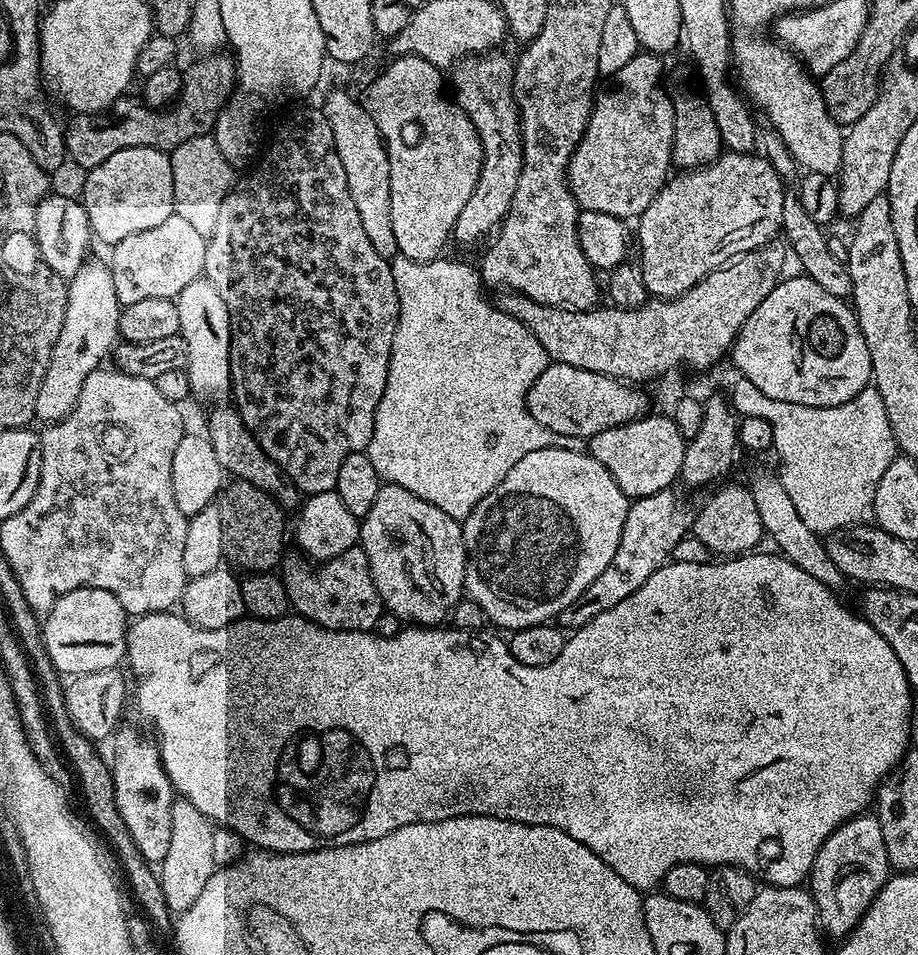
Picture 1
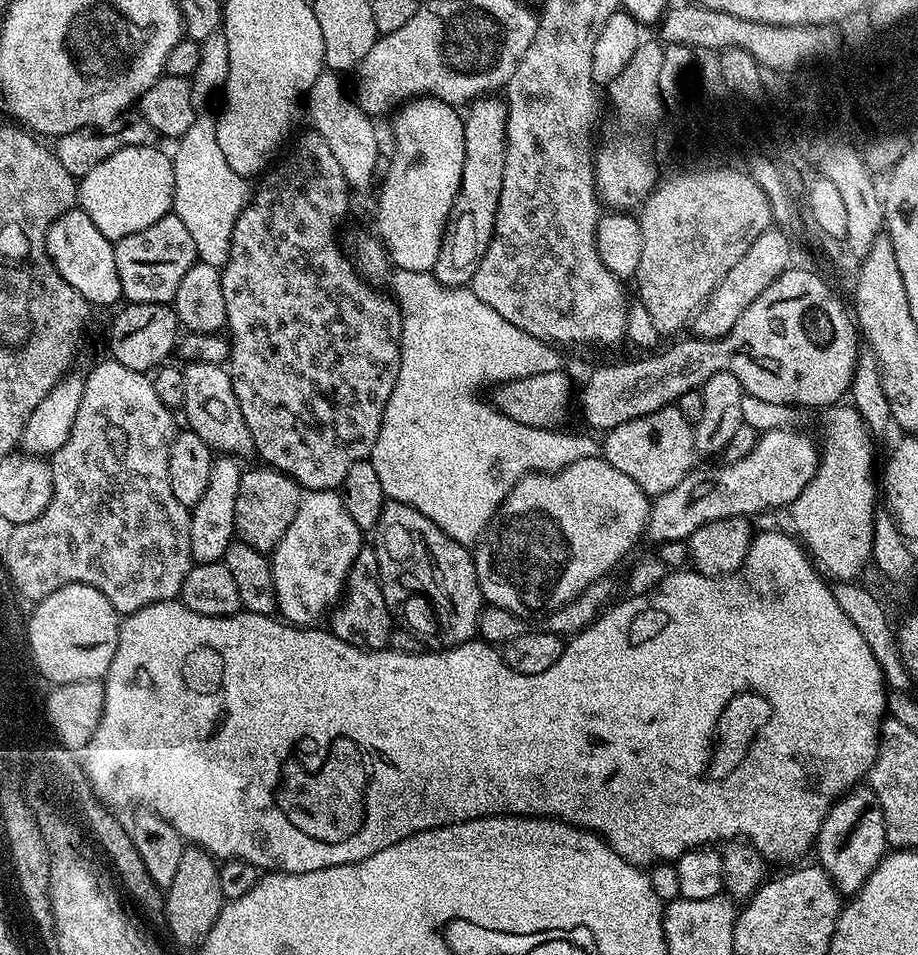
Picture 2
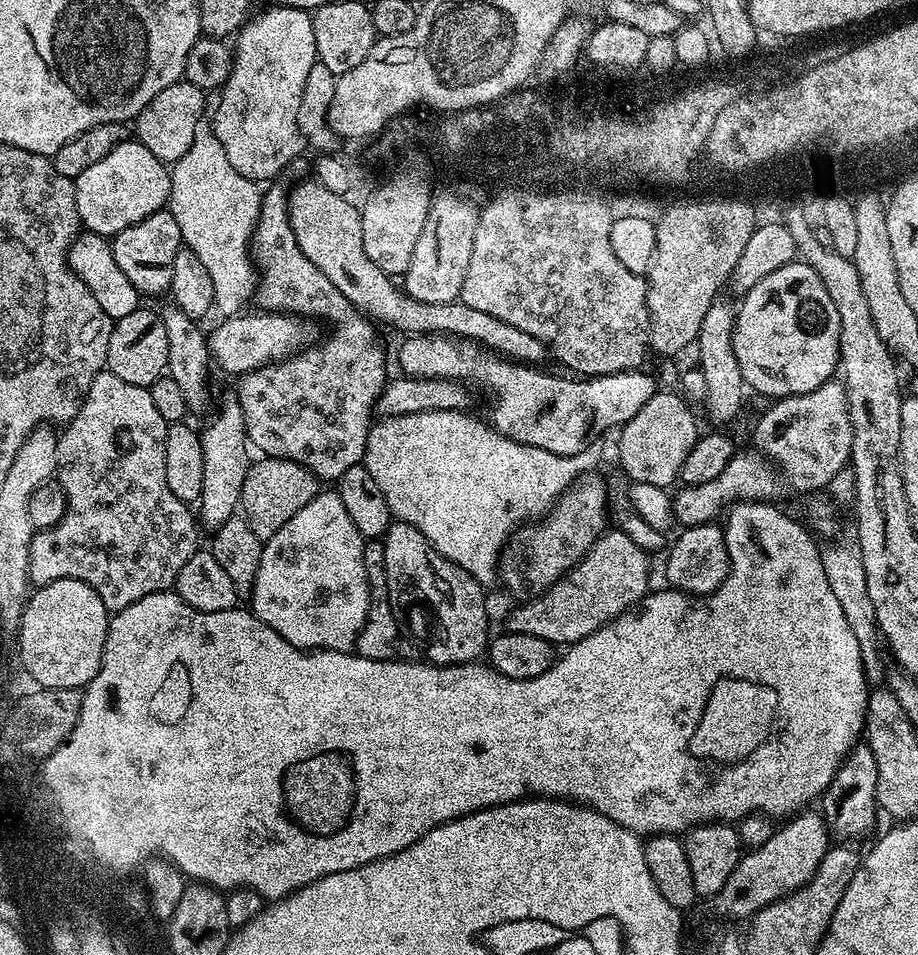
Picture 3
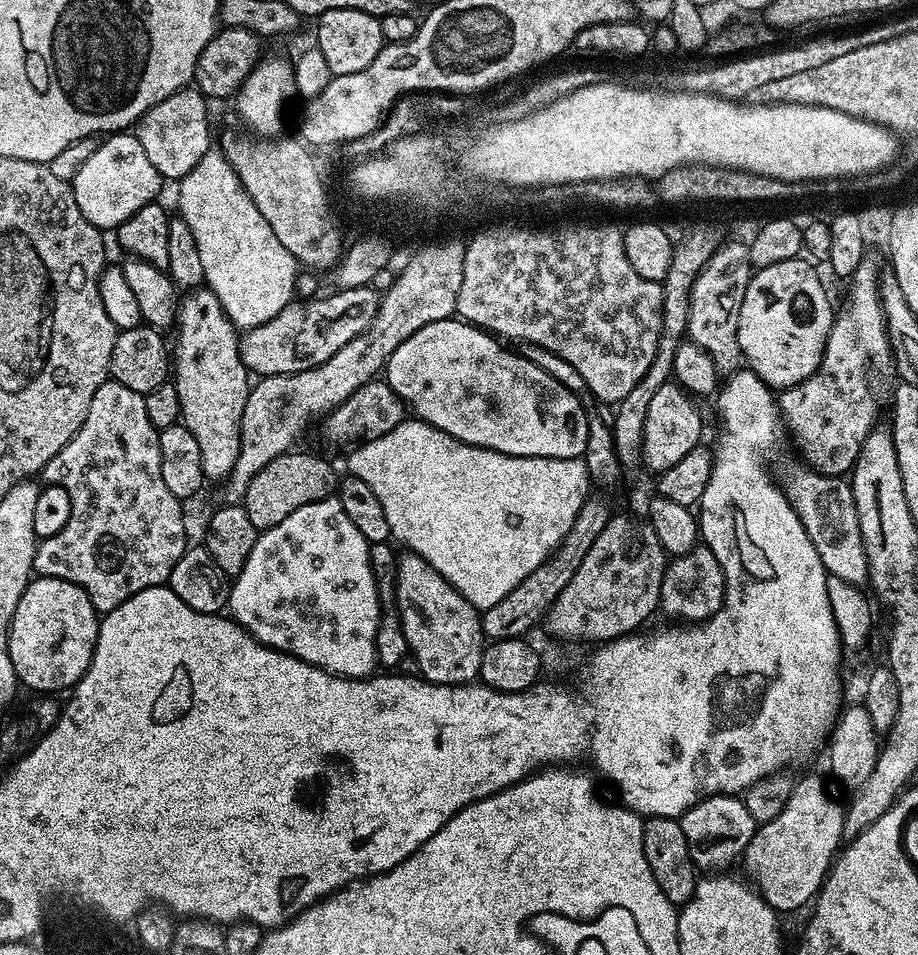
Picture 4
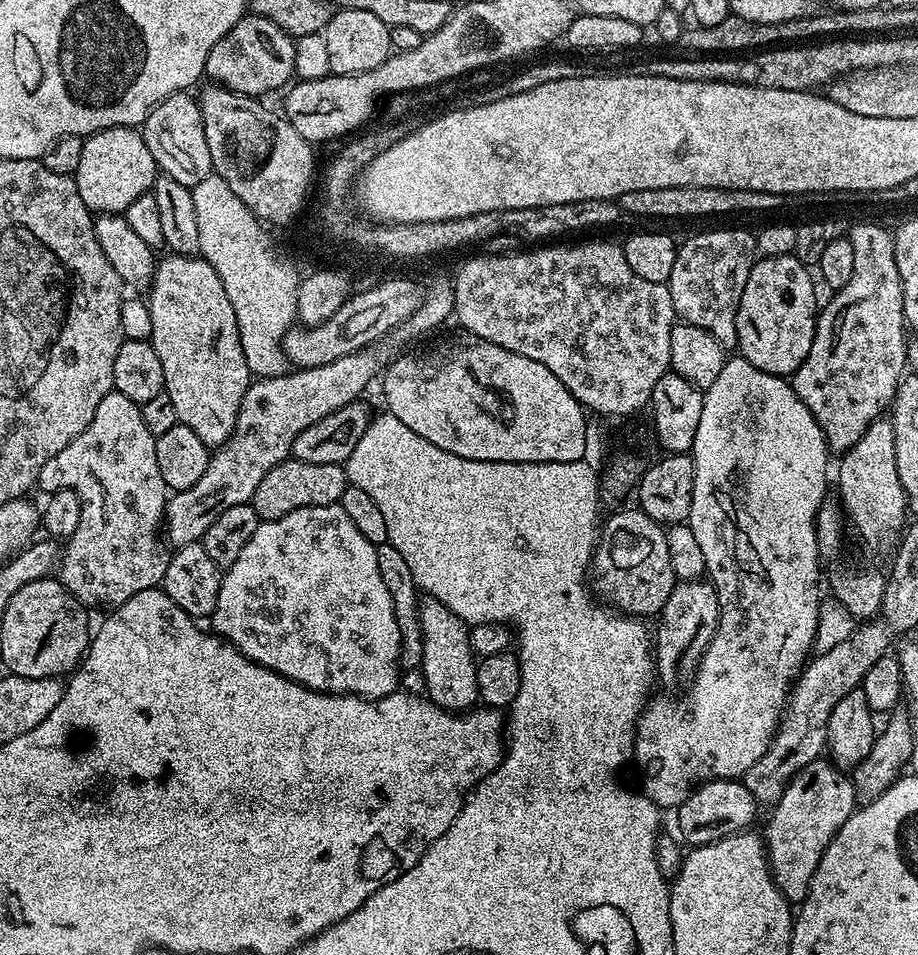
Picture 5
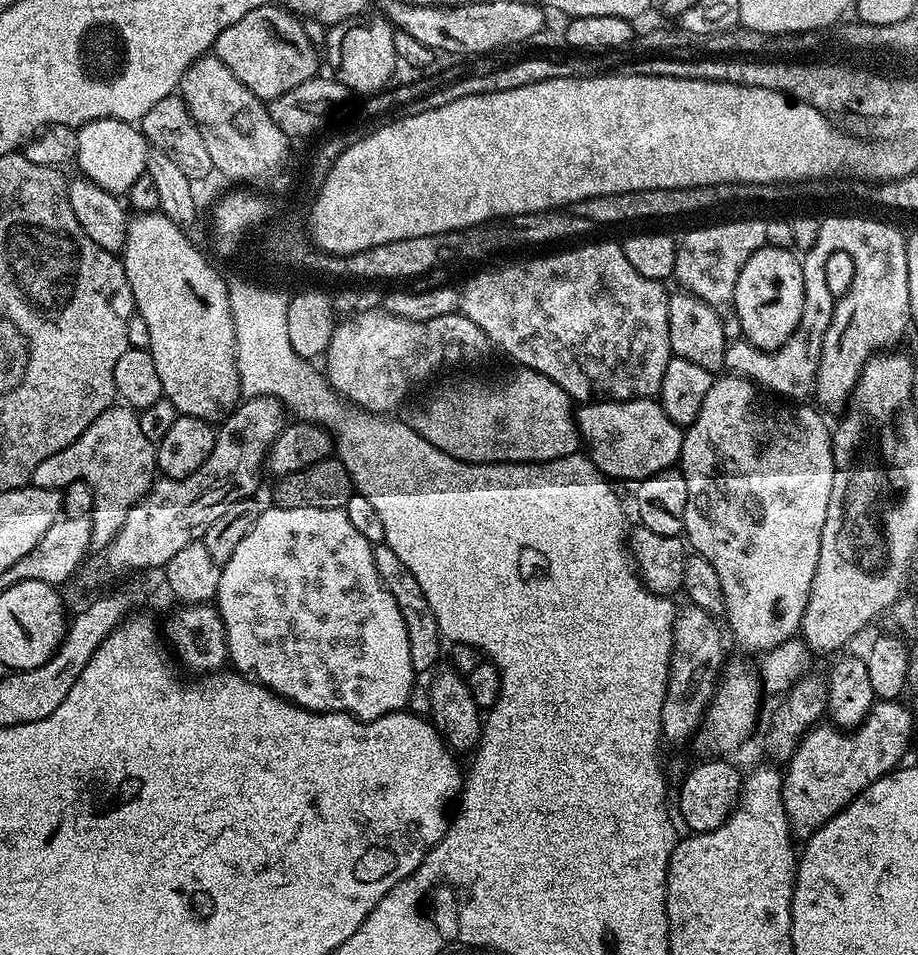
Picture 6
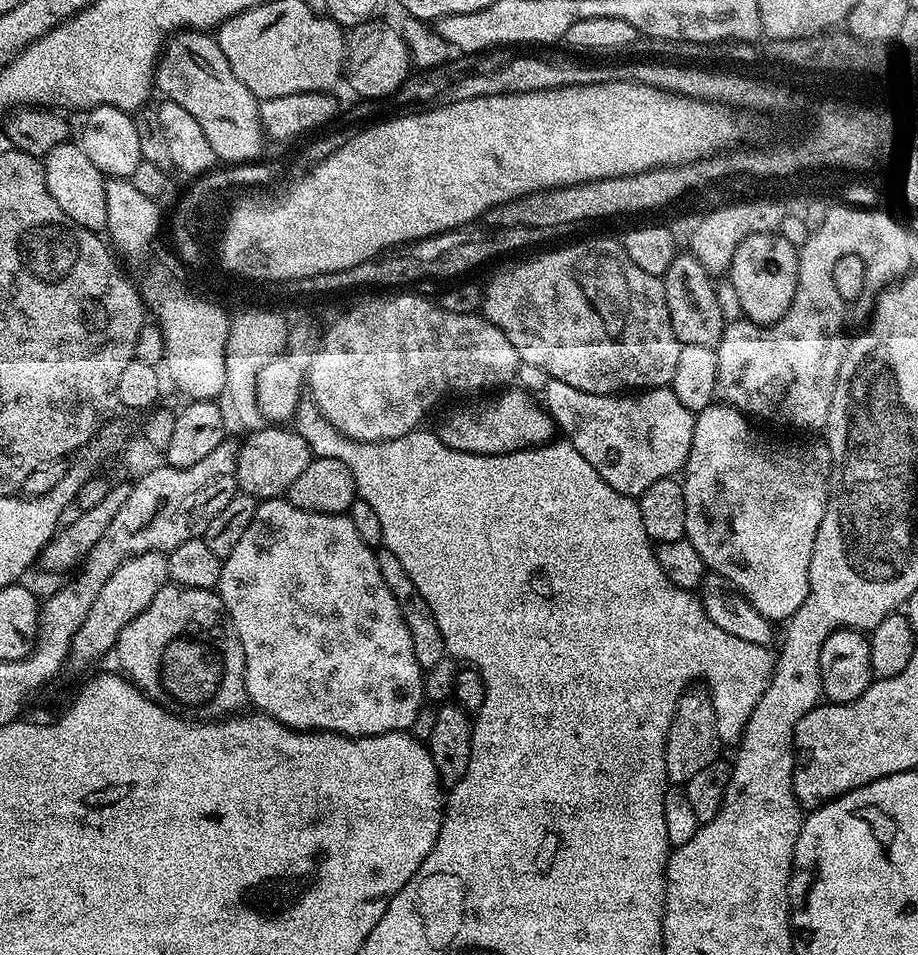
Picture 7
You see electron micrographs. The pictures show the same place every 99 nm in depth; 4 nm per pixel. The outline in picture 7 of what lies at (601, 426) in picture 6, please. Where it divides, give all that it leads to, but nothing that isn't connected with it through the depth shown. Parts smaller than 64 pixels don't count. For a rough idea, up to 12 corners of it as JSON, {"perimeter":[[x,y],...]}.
{"perimeter":[[545,379],[563,439],[621,496],[683,473],[696,417],[671,387]]}

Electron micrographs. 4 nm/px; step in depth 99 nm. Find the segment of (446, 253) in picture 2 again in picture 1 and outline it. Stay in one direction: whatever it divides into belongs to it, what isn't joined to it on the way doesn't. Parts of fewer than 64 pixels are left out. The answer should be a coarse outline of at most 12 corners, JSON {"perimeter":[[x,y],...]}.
{"perimeter":[[511,59],[454,68],[455,103],[484,155],[454,240],[499,229],[522,170]]}

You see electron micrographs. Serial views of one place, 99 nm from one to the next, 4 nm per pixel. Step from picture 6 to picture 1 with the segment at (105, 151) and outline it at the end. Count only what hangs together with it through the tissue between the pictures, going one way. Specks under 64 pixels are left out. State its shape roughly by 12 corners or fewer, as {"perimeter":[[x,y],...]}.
{"perimeter":[[110,154],[87,169],[82,203],[105,246],[166,222],[172,157]]}

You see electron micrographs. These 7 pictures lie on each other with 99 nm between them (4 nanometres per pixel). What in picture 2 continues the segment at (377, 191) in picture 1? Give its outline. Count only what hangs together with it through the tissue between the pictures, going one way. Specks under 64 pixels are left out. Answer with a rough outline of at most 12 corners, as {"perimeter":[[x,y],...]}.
{"perimeter":[[325,70],[306,93],[308,120],[349,189],[377,179],[373,117]]}

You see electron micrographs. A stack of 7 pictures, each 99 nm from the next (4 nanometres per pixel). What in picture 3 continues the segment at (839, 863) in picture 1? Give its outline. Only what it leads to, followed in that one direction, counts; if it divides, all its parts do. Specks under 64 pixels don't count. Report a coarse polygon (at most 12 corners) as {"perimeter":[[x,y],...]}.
{"perimeter":[[857,743],[822,797],[828,831],[856,842],[878,817],[878,762]]}

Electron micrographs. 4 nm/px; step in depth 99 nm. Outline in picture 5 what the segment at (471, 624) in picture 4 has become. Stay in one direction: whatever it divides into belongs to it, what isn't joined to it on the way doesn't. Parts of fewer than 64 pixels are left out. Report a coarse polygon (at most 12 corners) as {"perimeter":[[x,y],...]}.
{"perimeter":[[420,600],[427,699],[461,713],[480,700],[469,625]]}

